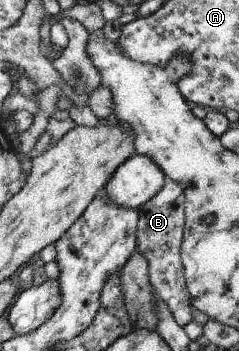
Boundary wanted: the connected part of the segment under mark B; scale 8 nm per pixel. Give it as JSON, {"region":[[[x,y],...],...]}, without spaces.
{"region":[[[165,178],[163,187],[136,209],[138,221],[135,231],[135,251],[143,255],[147,262],[147,275],[150,286],[169,309],[177,325],[183,327],[192,321],[193,309],[188,291],[183,281],[183,268],[180,260],[180,245],[184,227],[184,197],[182,186]]]}

